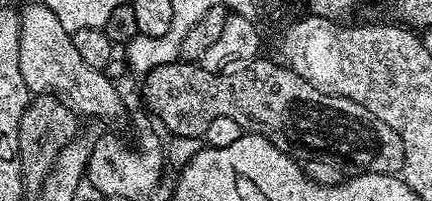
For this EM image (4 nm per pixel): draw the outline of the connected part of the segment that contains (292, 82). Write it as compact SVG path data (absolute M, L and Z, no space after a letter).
M184 60L160 66L143 78L145 98L150 106L148 109L155 115L158 123L161 121L170 130L170 135L179 138L201 138L207 132L211 120L218 119L219 116L229 116L245 132L265 135L267 140L271 140L271 144L275 144L275 148L298 160L327 160L328 163L337 164L345 172L353 174L400 175L404 171L403 140L399 140L397 133L387 128L383 120L367 112L363 104L355 104L355 100L347 100L338 94L319 92L319 88L307 84L303 76L299 76L280 61L277 62L258 60L247 68L230 74L207 72L204 66Z

